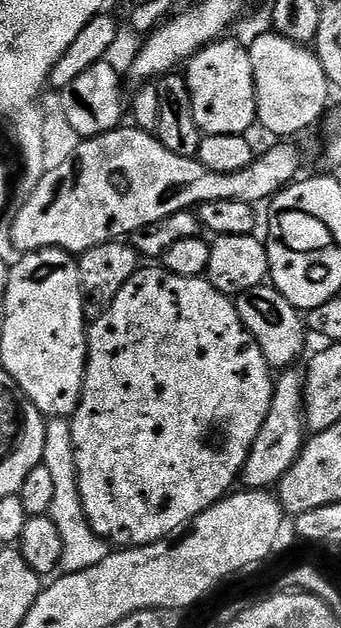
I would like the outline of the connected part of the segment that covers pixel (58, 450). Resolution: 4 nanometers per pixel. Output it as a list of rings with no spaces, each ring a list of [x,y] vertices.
[[[49,418],[47,420],[46,449],[42,466],[50,469],[54,480],[54,505],[50,505],[48,515],[51,516],[62,537],[60,567],[65,572],[94,569],[94,565],[106,561],[110,553],[110,543],[94,531],[84,512],[76,472],[76,450],[72,440],[72,425],[68,419]]]

